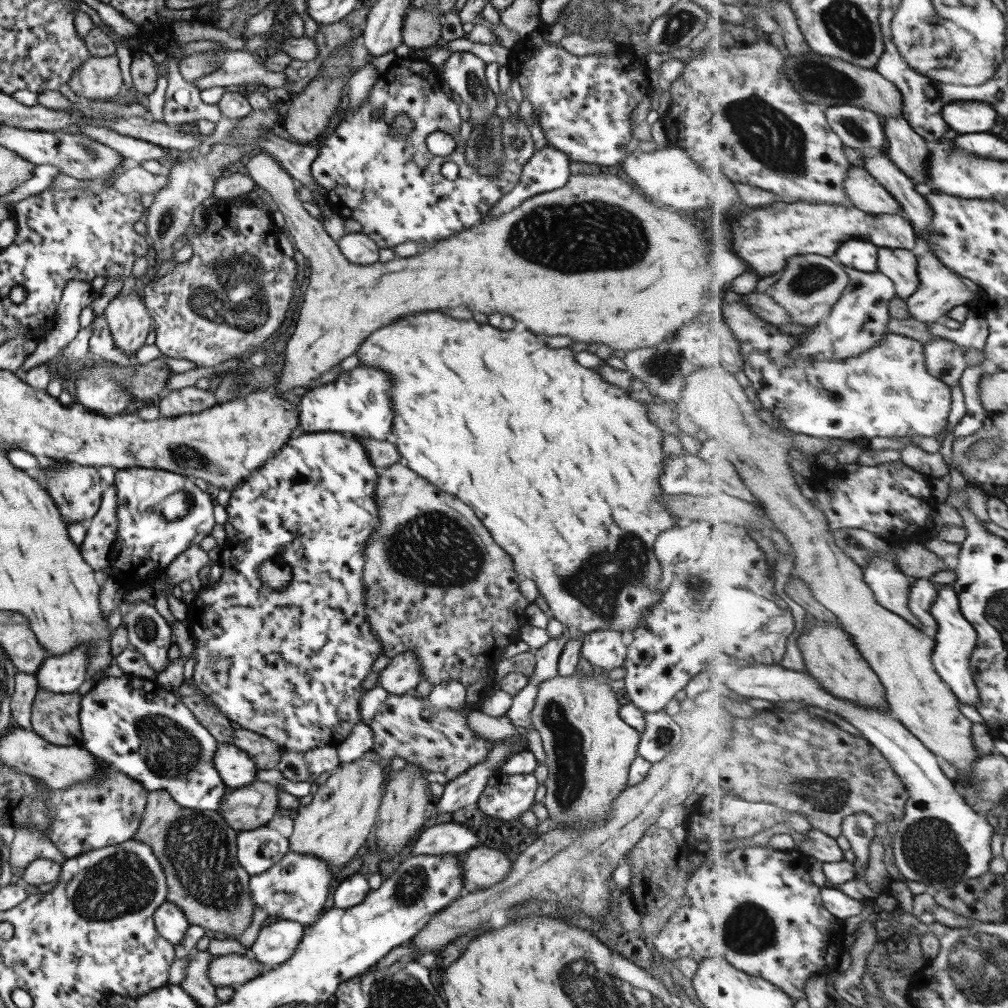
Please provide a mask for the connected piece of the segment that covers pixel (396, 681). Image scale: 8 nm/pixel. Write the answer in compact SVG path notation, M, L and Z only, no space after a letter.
M405 650L391 657L387 665L378 672L377 686L383 688L386 694L401 696L412 692L421 680L419 664L415 662L415 652Z

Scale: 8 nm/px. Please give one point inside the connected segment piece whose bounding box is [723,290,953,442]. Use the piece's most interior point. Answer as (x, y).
(889, 392)

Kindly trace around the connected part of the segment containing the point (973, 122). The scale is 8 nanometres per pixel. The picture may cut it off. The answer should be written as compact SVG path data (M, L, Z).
M957 102L945 108L945 120L949 120L951 128L961 134L973 132L989 132L999 120L997 110L987 102Z

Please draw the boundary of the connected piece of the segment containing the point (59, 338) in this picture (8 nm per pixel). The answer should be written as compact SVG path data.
M67 280L59 302L56 304L54 322L51 324L44 341L36 344L23 365L14 373L22 380L24 373L33 366L45 363L61 354L62 349L75 338L80 330L77 318L85 306L90 306L96 292L90 283L82 280Z

